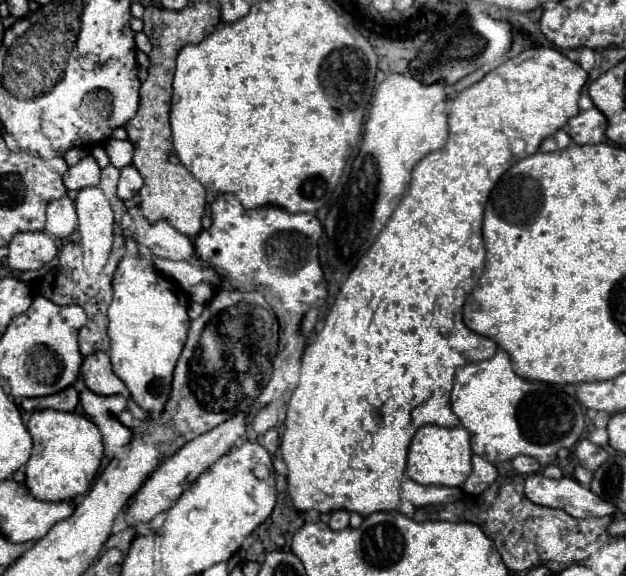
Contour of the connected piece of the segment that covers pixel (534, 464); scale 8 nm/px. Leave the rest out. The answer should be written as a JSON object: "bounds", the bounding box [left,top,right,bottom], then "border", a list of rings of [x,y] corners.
{"bounds":[512,455,542,475],"border":[[[518,455],[518,457],[512,461],[512,465],[514,465],[514,469],[516,469],[518,473],[524,473],[524,475],[536,473],[536,471],[542,469],[542,465],[540,465],[536,459],[528,457],[528,455]]]}

